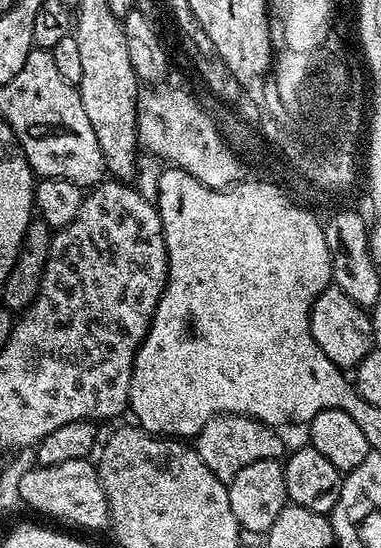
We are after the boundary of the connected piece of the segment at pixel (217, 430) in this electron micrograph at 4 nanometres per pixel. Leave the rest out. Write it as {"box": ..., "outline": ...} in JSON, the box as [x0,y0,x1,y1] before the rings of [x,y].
{"box":[194,415,285,483],"outline":[[[215,415],[194,437],[194,446],[198,457],[206,461],[206,469],[214,473],[224,483],[231,483],[246,465],[254,465],[254,461],[280,459],[285,454],[284,443],[279,439],[277,428],[260,423],[248,415]]]}

